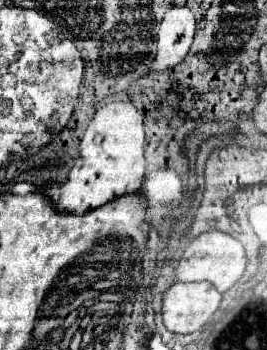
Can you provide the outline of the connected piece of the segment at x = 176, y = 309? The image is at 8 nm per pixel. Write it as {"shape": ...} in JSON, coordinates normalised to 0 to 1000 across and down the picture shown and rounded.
{"shape":[[[663,803],[610,843],[610,917],[648,951],[730,951],[775,929],[820,883],[828,837],[775,803]]]}

